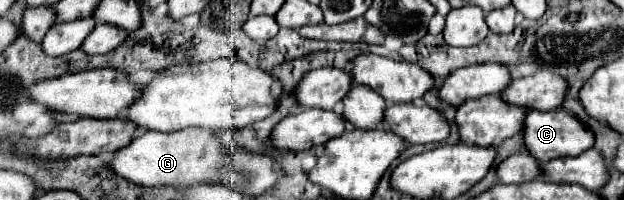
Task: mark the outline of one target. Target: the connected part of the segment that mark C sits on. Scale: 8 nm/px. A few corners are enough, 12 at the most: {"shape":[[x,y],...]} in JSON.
{"shape":[[565,109],[529,111],[523,147],[537,161],[575,157],[595,135]]}

